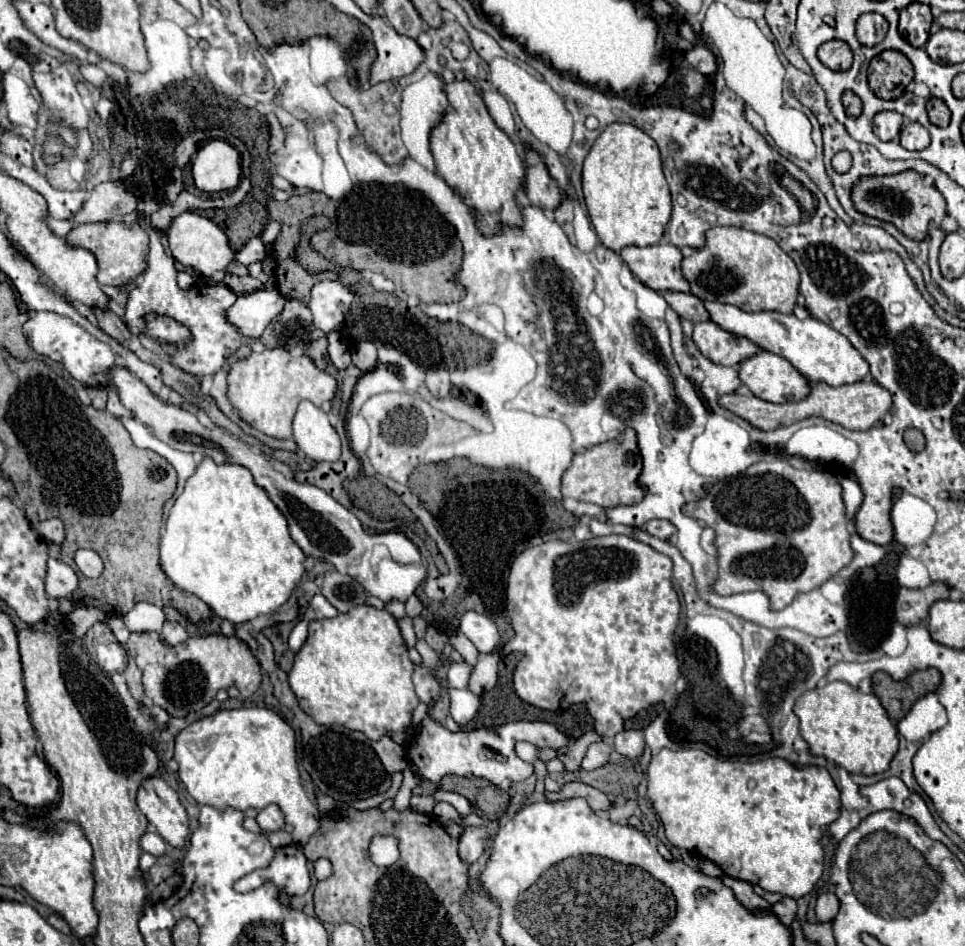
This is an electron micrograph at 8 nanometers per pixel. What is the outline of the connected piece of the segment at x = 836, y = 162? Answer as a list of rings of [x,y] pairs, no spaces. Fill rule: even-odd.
[[[840,151],[834,155],[832,159],[832,167],[836,173],[846,173],[850,167],[852,167],[852,159],[846,157],[846,151]]]

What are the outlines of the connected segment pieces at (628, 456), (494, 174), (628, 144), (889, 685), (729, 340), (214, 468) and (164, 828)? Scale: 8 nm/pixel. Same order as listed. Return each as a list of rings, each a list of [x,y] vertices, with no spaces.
[[[628,427],[616,439],[578,451],[574,455],[572,465],[562,475],[562,497],[594,503],[604,509],[618,505],[634,505],[644,497],[644,489],[638,485],[640,471],[642,457],[636,445],[636,431]]]
[[[454,79],[446,83],[446,93],[450,105],[442,123],[434,127],[430,137],[430,151],[434,155],[438,175],[444,177],[456,193],[460,193],[476,219],[476,229],[480,229],[484,237],[494,237],[500,233],[502,225],[520,229],[522,211],[516,201],[516,193],[518,189],[524,189],[526,171],[516,145],[502,129],[498,129],[480,93],[470,81]]]
[[[612,123],[602,131],[602,135],[596,139],[583,163],[582,190],[588,215],[598,233],[598,239],[602,241],[604,247],[612,251],[620,251],[622,247],[628,245],[636,245],[636,247],[656,245],[670,221],[672,201],[670,201],[670,189],[666,177],[662,173],[658,145],[654,143],[654,139],[650,139],[642,129],[634,125]]]
[[[926,669],[926,671],[914,671],[906,681],[894,681],[886,673],[874,673],[872,677],[872,689],[874,695],[884,705],[888,717],[892,721],[900,721],[908,709],[924,697],[924,693],[934,693],[942,681],[940,671]]]
[[[712,321],[696,323],[692,339],[694,339],[696,347],[700,349],[700,353],[718,365],[736,367],[740,361],[744,361],[760,351],[752,341],[748,341],[744,337],[736,337]]]
[[[204,457],[200,467],[196,469],[196,473],[186,481],[184,493],[176,499],[170,517],[166,521],[166,533],[164,539],[160,539],[160,567],[166,573],[166,577],[180,589],[180,591],[188,591],[192,595],[196,595],[198,599],[202,599],[218,617],[228,619],[230,623],[244,623],[244,621],[252,621],[258,615],[272,615],[276,613],[292,595],[292,591],[296,589],[298,581],[304,575],[304,553],[302,549],[292,541],[290,531],[288,531],[288,523],[284,519],[284,515],[280,513],[280,509],[276,509],[276,505],[268,499],[268,495],[264,493],[264,489],[260,489],[254,479],[252,473],[246,467],[240,465],[216,465],[210,457]]]
[[[158,777],[146,779],[138,789],[138,807],[156,833],[172,847],[182,849],[188,829],[186,809],[180,805],[176,791]]]

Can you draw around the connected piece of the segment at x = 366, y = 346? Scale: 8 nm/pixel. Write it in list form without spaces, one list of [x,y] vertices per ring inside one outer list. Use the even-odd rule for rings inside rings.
[[[360,341],[360,343],[356,345],[356,349],[352,351],[352,363],[354,363],[362,373],[372,371],[372,369],[378,365],[376,345],[370,343],[370,341]]]

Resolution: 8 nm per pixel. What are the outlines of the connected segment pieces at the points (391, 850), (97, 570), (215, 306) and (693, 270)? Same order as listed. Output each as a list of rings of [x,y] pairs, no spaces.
[[[376,835],[368,849],[368,856],[378,867],[390,867],[398,861],[398,841],[392,835]]]
[[[80,549],[78,556],[74,556],[74,561],[79,571],[88,578],[99,577],[104,569],[100,555],[90,549]]]
[[[132,211],[122,217],[124,223],[138,223],[140,227],[146,229],[150,237],[150,251],[148,251],[148,267],[138,279],[136,287],[128,295],[126,303],[126,313],[124,313],[124,323],[128,329],[136,329],[138,333],[146,333],[146,315],[162,315],[162,317],[172,317],[174,321],[182,323],[190,331],[190,339],[182,345],[172,345],[172,343],[160,343],[160,349],[164,355],[172,359],[176,367],[182,371],[194,375],[196,379],[202,379],[206,375],[214,375],[222,371],[226,361],[234,357],[236,349],[242,345],[242,337],[236,331],[234,325],[226,321],[226,309],[236,301],[236,293],[230,291],[226,285],[194,285],[190,291],[184,291],[176,285],[176,267],[174,259],[168,257],[160,245],[160,231],[156,231],[148,219],[140,211]]]
[[[712,227],[706,233],[706,243],[702,249],[696,249],[690,257],[682,259],[684,279],[690,283],[690,293],[702,301],[720,301],[734,305],[742,311],[780,311],[792,313],[796,307],[796,295],[800,285],[798,269],[794,261],[766,235],[758,235],[740,227]]]

